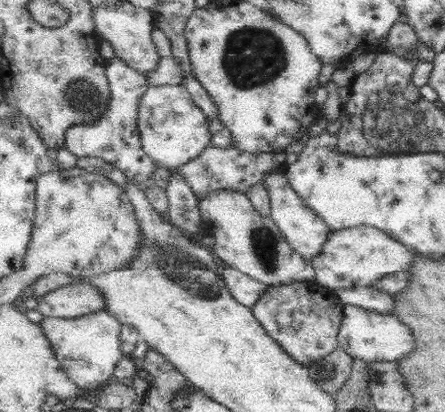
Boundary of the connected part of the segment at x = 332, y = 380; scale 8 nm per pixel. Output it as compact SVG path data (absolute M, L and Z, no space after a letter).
M338 347L322 360L309 366L310 374L324 391L336 396L354 369L353 359L344 349Z

